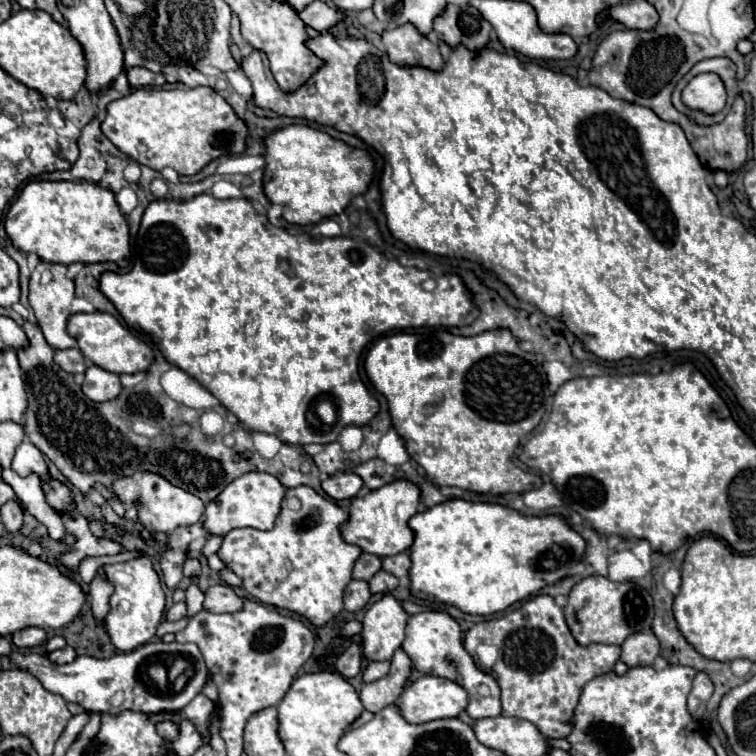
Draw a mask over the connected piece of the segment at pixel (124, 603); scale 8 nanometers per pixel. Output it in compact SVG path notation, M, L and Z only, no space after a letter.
M140 557L126 563L102 565L98 573L102 573L114 585L112 599L108 601L110 611L104 617L104 631L110 637L112 645L118 651L134 651L136 647L148 643L156 635L156 627L162 621L164 611L164 591L158 573L152 567L152 561Z

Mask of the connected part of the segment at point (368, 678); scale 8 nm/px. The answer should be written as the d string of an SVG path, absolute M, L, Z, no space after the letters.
M380 661L380 663L368 663L368 667L362 669L362 681L364 683L372 683L380 677L384 677L390 669L390 663L388 661Z

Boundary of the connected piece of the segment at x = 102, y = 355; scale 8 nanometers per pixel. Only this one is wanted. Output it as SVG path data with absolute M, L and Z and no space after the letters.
M74 313L68 319L66 325L68 333L78 341L78 347L82 351L82 355L92 361L94 365L112 371L112 373L136 373L136 371L146 371L150 367L150 363L154 361L152 349L140 341L138 337L134 337L126 327L122 327L118 323L116 317L108 315L108 313Z

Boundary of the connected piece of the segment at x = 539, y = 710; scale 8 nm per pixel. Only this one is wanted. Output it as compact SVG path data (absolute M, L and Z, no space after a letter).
M550 595L530 597L502 617L476 623L466 633L464 643L488 643L500 649L500 659L492 673L502 689L502 715L534 723L544 737L566 737L570 733L570 717L582 687L594 677L612 671L620 659L618 645L578 645L566 627L564 611Z

